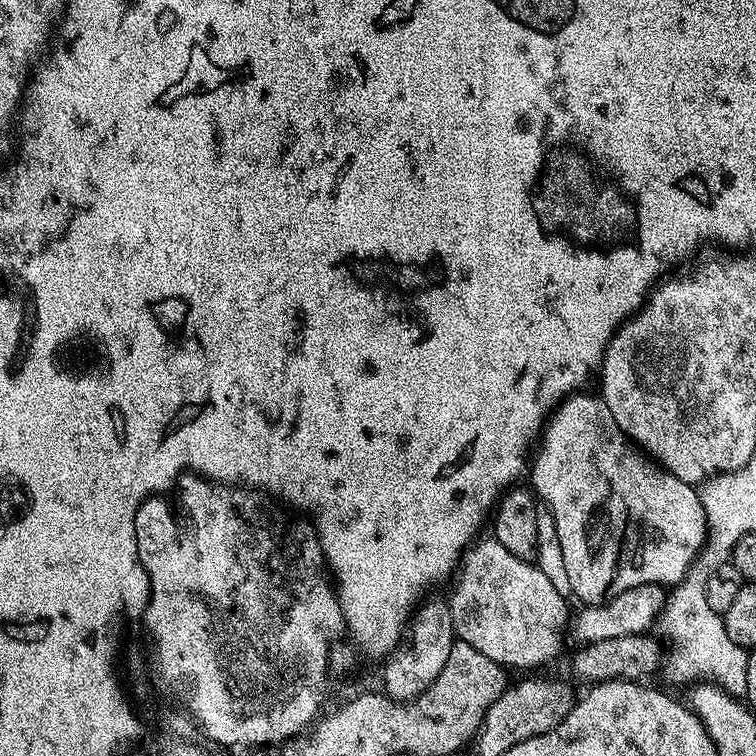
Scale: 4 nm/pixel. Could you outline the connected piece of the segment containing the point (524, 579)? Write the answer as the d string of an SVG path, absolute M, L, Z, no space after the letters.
M480 538L464 553L455 573L456 585L452 588L452 626L455 635L465 640L478 654L486 654L496 664L505 669L540 668L548 664L560 652L560 635L564 627L569 627L570 612L565 593L554 590L554 582L542 574L542 570L532 562L514 558L502 542L495 538Z

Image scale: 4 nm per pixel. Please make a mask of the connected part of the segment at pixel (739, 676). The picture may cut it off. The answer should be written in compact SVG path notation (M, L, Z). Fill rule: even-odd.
M698 578L681 581L664 601L664 609L660 612L658 629L677 648L678 652L674 656L676 668L682 675L700 676L696 678L707 678L711 683L717 684L723 692L728 692L737 698L744 698L748 695L746 686L746 670L748 669L748 652L742 646L730 639L730 634L726 634L726 626L721 613L710 610L704 597L704 580Z

